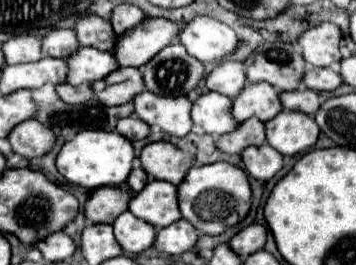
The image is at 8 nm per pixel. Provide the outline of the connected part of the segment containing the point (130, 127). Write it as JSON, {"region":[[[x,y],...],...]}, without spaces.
{"region":[[[129,116],[129,118],[121,118],[117,122],[117,132],[129,140],[143,140],[149,136],[149,126],[141,118]]]}

